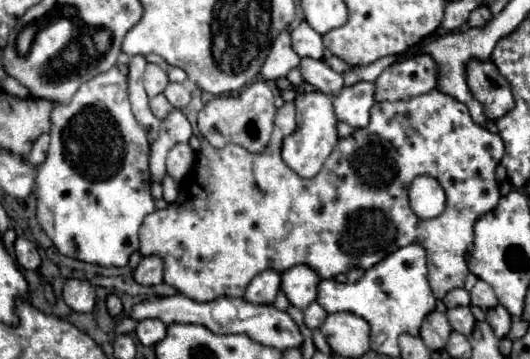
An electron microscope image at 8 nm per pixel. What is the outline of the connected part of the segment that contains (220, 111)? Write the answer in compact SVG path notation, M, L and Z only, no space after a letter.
M256 80L250 86L242 88L234 94L224 94L218 98L212 98L198 114L198 130L204 140L208 140L214 148L222 148L228 142L234 142L248 152L262 152L268 146L272 128L274 128L274 94L266 80Z

